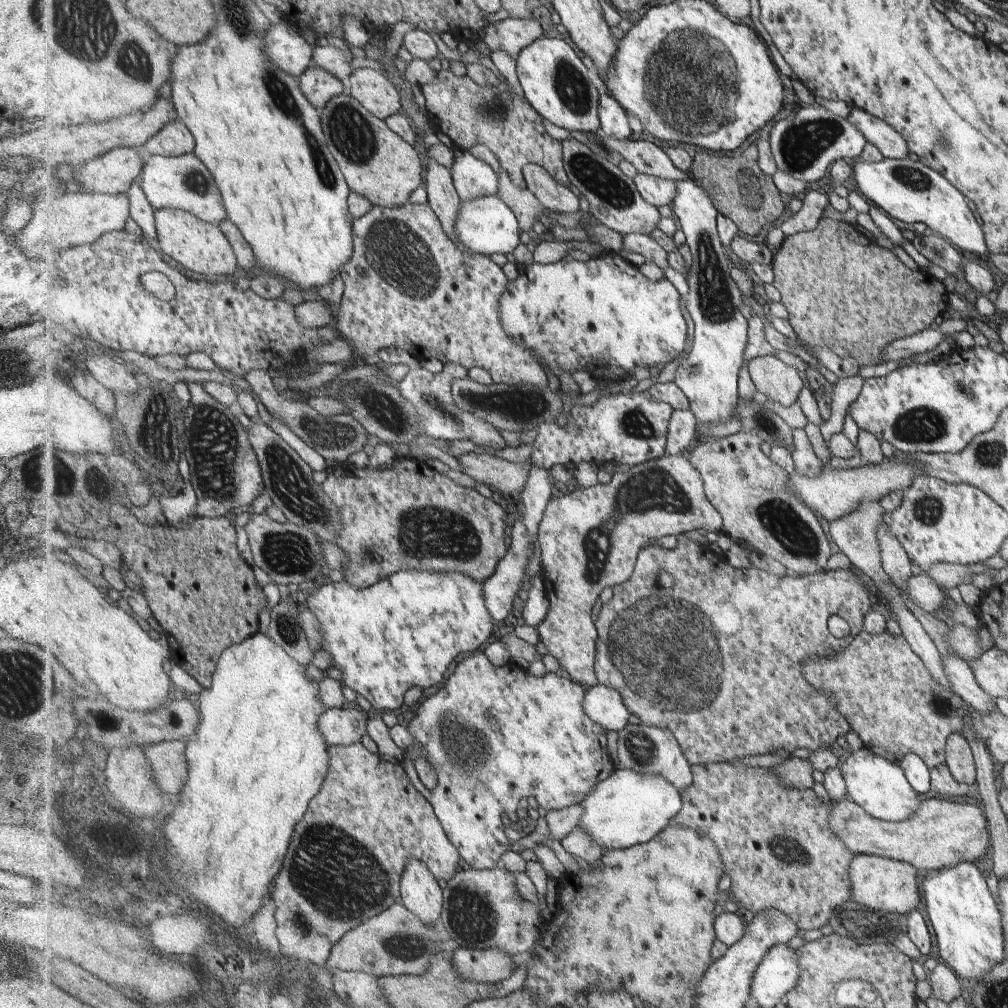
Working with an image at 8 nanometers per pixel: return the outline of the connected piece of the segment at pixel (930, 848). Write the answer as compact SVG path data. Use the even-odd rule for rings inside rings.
M850 798L836 802L831 808L831 830L857 855L877 855L901 860L921 872L941 870L958 862L984 863L985 850L990 845L987 820L981 806L929 798L919 802L919 808L902 821L887 821L871 816L863 806Z

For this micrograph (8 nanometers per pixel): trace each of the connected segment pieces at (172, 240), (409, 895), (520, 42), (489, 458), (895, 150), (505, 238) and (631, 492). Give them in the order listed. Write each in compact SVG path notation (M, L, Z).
M179 208L156 209L155 214L161 251L182 267L196 272L200 278L213 276L219 279L237 272L237 256L218 224L204 221Z
M419 858L409 860L401 878L402 903L429 926L440 922L443 912L444 889L437 881L431 868Z
M513 18L491 23L484 32L481 45L487 45L490 52L503 50L515 61L519 54L533 44L535 40L543 37L543 26L535 18Z
M473 451L457 460L462 470L477 483L493 486L515 498L522 496L529 482L530 470L525 470L521 463L514 463L509 455Z
M852 107L848 119L865 134L869 140L868 144L873 144L879 148L879 152L886 159L904 159L909 153L909 149L903 138L880 118L865 111L862 108Z
M497 195L483 196L471 202L461 200L461 210L457 214L457 236L475 255L493 256L493 254L504 254L509 256L515 252L515 248L525 242L525 234L520 229L518 218L501 197Z
M687 454L663 455L612 477L609 484L597 483L588 488L573 487L559 498L549 501L538 538L542 549L543 577L550 600L550 609L545 620L538 626L540 642L555 657L571 679L583 684L585 689L599 683L596 674L596 650L599 640L598 628L591 618L593 604L597 604L605 588L627 582L635 572L640 550L650 542L669 535L681 535L689 530L721 532L723 518L717 508L705 496L701 472L691 464Z

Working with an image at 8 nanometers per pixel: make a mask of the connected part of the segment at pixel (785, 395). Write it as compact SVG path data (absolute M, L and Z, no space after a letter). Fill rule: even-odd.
M775 355L751 359L748 372L756 390L782 406L795 404L801 388L807 387L803 374Z

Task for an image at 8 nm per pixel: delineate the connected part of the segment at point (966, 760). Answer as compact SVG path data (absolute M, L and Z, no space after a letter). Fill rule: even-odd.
M955 732L946 740L946 767L955 782L973 784L975 764L970 745L962 734Z

